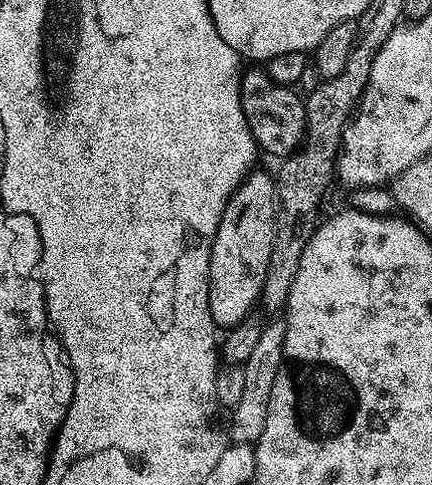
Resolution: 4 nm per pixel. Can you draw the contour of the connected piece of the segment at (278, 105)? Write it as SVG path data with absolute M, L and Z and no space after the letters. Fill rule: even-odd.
M247 67L242 70L239 78L239 90L241 91L241 111L245 111L245 123L249 123L249 131L253 135L256 146L267 153L272 153L275 159L290 157L300 145L303 144L303 132L305 131L305 101L302 96L295 94L294 88L279 85L272 81L266 68Z

